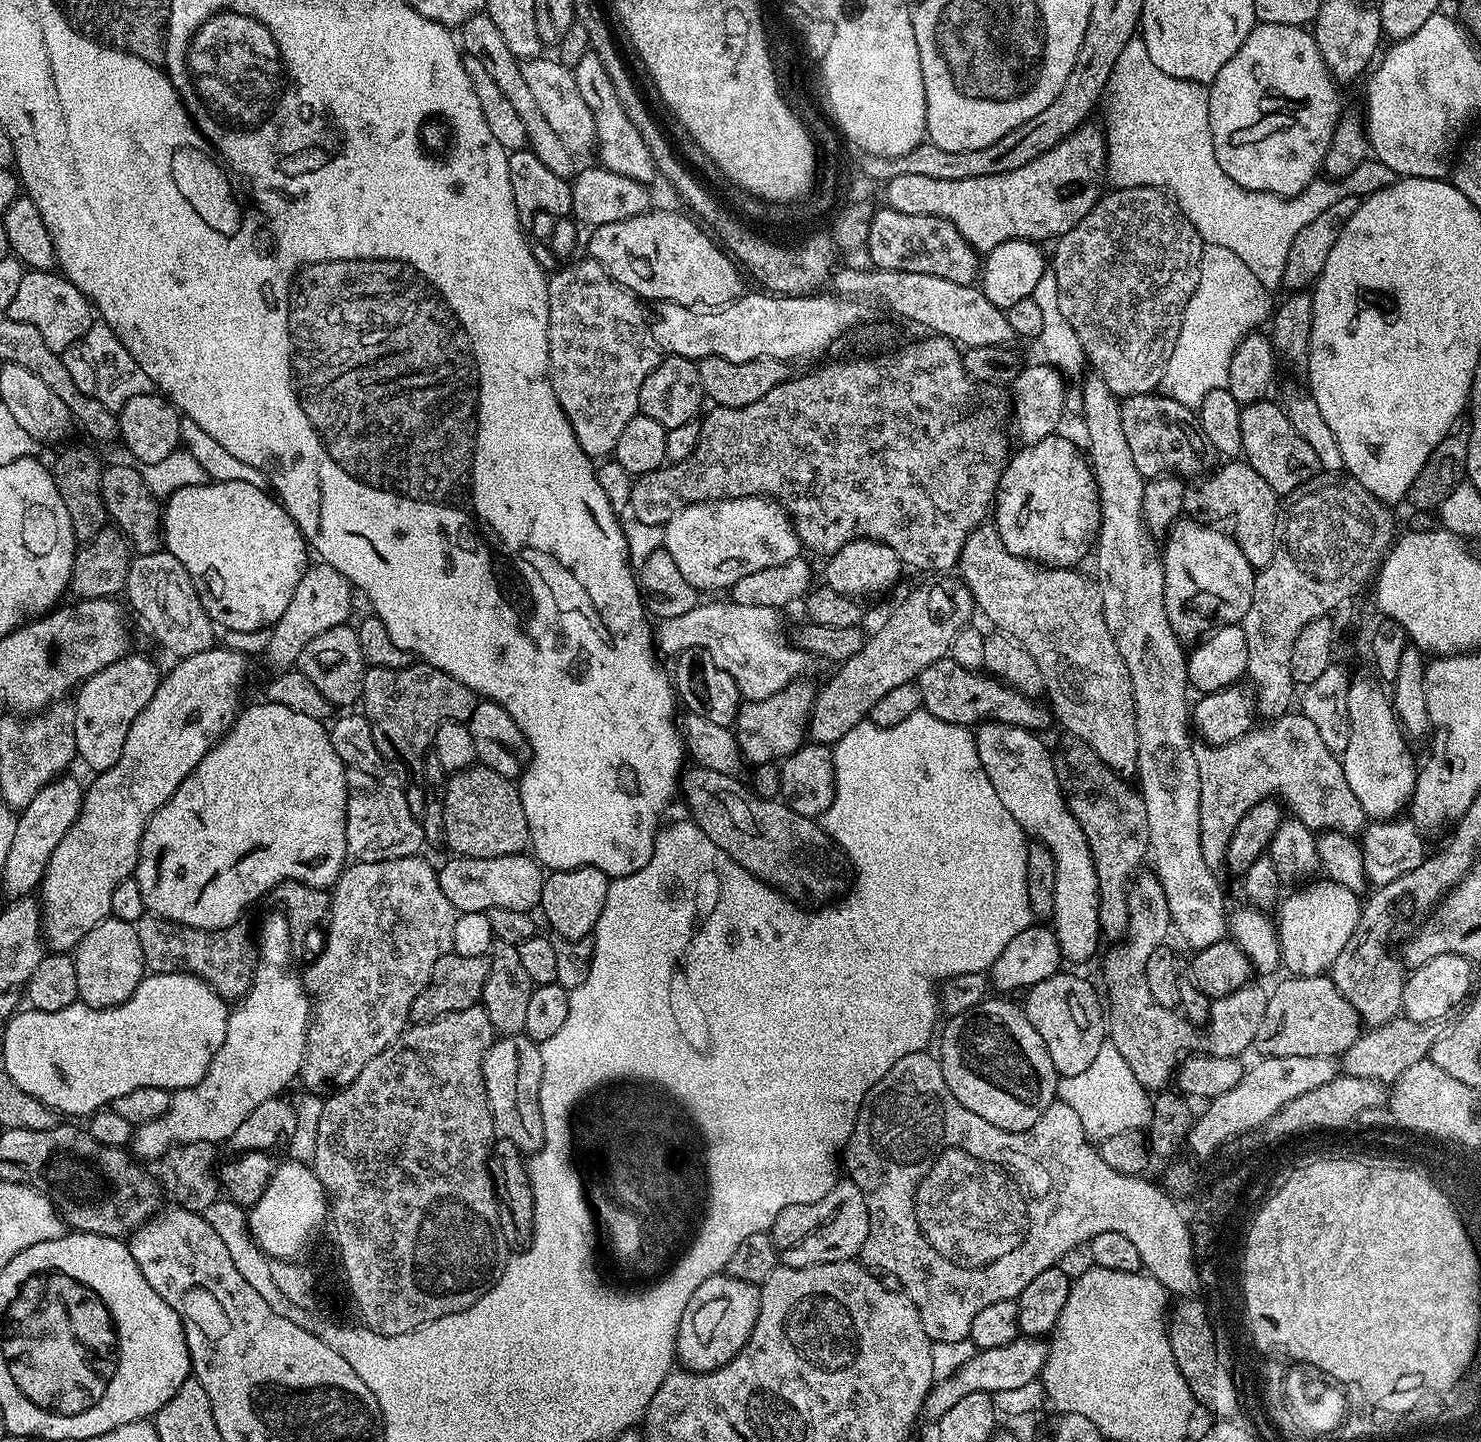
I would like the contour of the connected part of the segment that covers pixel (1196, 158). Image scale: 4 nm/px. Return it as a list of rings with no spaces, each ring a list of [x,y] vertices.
[[[1134,38],[1130,42],[1126,42],[1126,50],[1122,50],[1122,54],[1118,54],[1118,62],[1114,62],[1114,70],[1112,77],[1108,79],[1106,89],[1106,104],[1108,100],[1108,117],[1102,120],[1104,130],[1104,139],[1108,146],[1108,159],[1106,161],[1106,180],[1112,188],[1159,188],[1169,193],[1176,205],[1182,210],[1182,214],[1186,214],[1186,218],[1194,226],[1194,230],[1198,230],[1198,234],[1203,238],[1205,244],[1213,244],[1214,246],[1222,246],[1225,250],[1230,250],[1234,254],[1238,254],[1238,258],[1242,258],[1242,262],[1246,262],[1246,266],[1250,266],[1250,270],[1254,273],[1254,278],[1258,278],[1258,282],[1262,282],[1262,286],[1266,286],[1269,290],[1276,290],[1281,287],[1281,280],[1286,270],[1287,255],[1290,252],[1290,246],[1293,245],[1294,238],[1297,237],[1300,230],[1305,229],[1314,218],[1320,217],[1334,202],[1338,202],[1343,196],[1349,195],[1357,198],[1363,198],[1374,194],[1379,188],[1394,185],[1400,179],[1394,170],[1390,170],[1390,166],[1386,166],[1381,160],[1369,158],[1362,162],[1362,166],[1358,166],[1358,170],[1354,170],[1354,174],[1350,174],[1342,183],[1327,178],[1317,178],[1308,183],[1307,186],[1298,193],[1297,196],[1275,196],[1274,194],[1266,194],[1265,192],[1251,192],[1242,186],[1238,186],[1238,182],[1234,182],[1234,178],[1230,178],[1230,174],[1226,174],[1226,170],[1222,170],[1222,166],[1218,166],[1218,158],[1214,158],[1214,142],[1210,134],[1210,102],[1208,101],[1208,88],[1198,82],[1190,82],[1182,78],[1170,78],[1170,74],[1162,74],[1162,70],[1158,70],[1158,66],[1154,66],[1154,62],[1150,62],[1150,54],[1146,54],[1146,46],[1143,39]]]

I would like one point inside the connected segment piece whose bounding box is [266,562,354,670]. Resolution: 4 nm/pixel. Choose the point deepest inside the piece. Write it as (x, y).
(323, 598)

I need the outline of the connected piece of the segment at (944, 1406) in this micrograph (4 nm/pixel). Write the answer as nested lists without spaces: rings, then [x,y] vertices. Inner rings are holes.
[[[1021,1335],[1014,1342],[1006,1342],[1006,1346],[994,1346],[993,1348],[981,1348],[950,1378],[933,1383],[928,1397],[924,1403],[923,1415],[929,1416],[932,1422],[938,1422],[950,1406],[954,1406],[966,1394],[975,1392],[987,1392],[995,1394],[1006,1390],[1018,1390],[1026,1386],[1026,1382],[1034,1382],[1040,1379],[1040,1372],[1044,1369],[1044,1363],[1048,1358],[1049,1345],[1043,1339],[1034,1336]]]

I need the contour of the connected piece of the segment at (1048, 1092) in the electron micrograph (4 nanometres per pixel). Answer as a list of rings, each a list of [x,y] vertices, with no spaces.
[[[986,998],[978,1006],[951,1017],[944,1033],[942,1028],[938,1051],[942,1078],[946,1086],[950,1086],[950,1094],[954,1094],[954,1098],[958,1098],[966,1110],[974,1110],[978,1118],[986,1118],[990,1126],[998,1126],[1007,1132],[1025,1132],[1034,1126],[1034,1122],[1038,1122],[1038,1118],[1042,1118],[1045,1110],[1057,1099],[1056,1067],[1054,1062],[1050,1062],[1046,1042],[1042,1042],[1038,1030],[1030,1026],[1023,1007],[1012,1004],[1007,998],[992,999]]]

